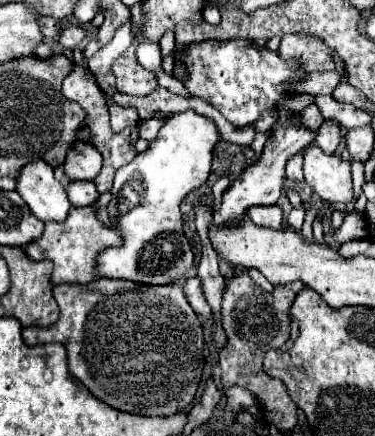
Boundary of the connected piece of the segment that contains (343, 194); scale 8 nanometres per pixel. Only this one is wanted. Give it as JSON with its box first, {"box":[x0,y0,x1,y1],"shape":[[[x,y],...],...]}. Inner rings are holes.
{"box":[302,145,354,203],"shape":[[[308,145],[304,149],[302,169],[306,183],[324,201],[350,203],[354,199],[350,161],[338,155],[326,155],[318,145]]]}

